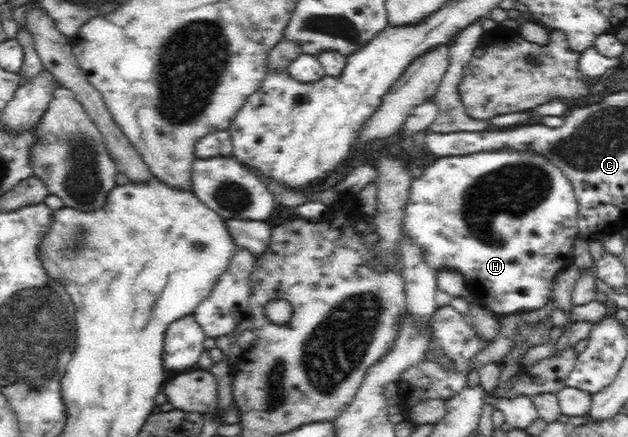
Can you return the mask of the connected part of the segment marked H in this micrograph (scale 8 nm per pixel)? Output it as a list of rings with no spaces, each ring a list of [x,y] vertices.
[[[485,150],[475,154],[451,155],[437,158],[432,164],[423,167],[423,174],[413,180],[409,187],[410,196],[405,206],[405,217],[401,230],[403,237],[410,238],[414,244],[418,244],[424,250],[425,263],[429,263],[433,269],[453,269],[461,273],[468,283],[470,292],[473,292],[476,301],[482,308],[491,310],[497,315],[513,315],[516,313],[539,312],[549,302],[553,294],[554,280],[557,274],[573,264],[573,246],[580,238],[578,235],[579,203],[575,197],[571,182],[559,169],[542,154],[521,150]]]

